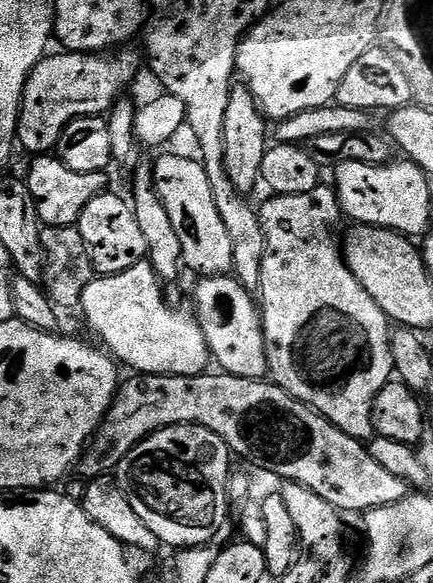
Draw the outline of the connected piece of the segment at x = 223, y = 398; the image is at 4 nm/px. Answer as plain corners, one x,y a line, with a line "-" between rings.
207,372
197,374
196,376
176,376
175,374
138,374
130,376
130,378
121,383
118,387
118,394
114,398
114,403
110,406
110,411
106,413
106,418
98,427
94,437
90,439
87,447
82,452
80,459
80,471
82,470
83,479
89,480
92,478
105,478
113,475
117,471
120,460
124,460
124,456
128,456
128,452
132,452
132,448
136,448
136,444
140,444
150,434
154,434
157,430
163,430
169,426
203,426
212,432
216,432
216,436
220,436
220,440
224,440
224,444
235,455
238,454
242,458
247,458
250,462
255,462
258,466
263,466
266,470
271,470
274,474
279,474
280,477
286,478
287,483
295,486
303,486
304,488
312,488
312,492
316,492
316,496
323,497
328,500
328,504
332,504
340,512
346,510
359,510
365,512
367,510
375,510
381,506
391,506
397,502
403,502
408,496
408,484
404,480
400,480
400,476
392,476
392,472
387,472
377,460
372,460
369,449
359,439
348,436
340,428
336,428
322,414
317,414
311,406
304,404
300,400
296,400
282,386
275,384
270,380
259,380
256,378
237,378
231,374
221,372

